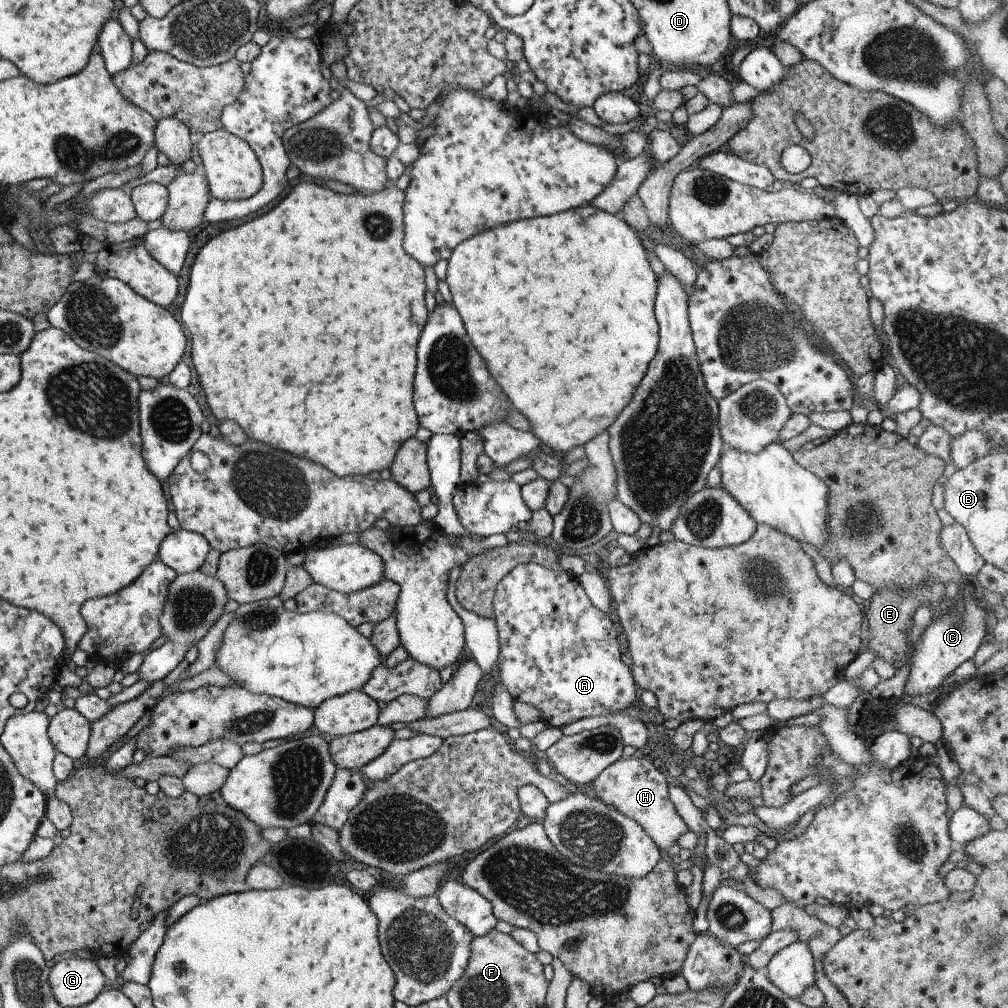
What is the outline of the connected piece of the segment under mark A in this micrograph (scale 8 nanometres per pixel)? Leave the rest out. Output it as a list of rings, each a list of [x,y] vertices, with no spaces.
[[[527,562],[527,564],[519,564],[513,567],[495,586],[496,590],[492,597],[492,610],[499,642],[499,656],[497,656],[498,668],[495,675],[513,701],[531,704],[533,708],[539,711],[539,720],[544,725],[558,729],[561,726],[565,726],[565,724],[571,724],[571,722],[579,720],[579,718],[585,718],[585,716],[619,713],[621,710],[630,707],[631,704],[636,703],[635,684],[631,672],[629,672],[629,667],[621,652],[619,652],[615,628],[613,628],[613,624],[611,624],[607,613],[600,612],[597,608],[593,607],[585,592],[583,592],[583,588],[579,586],[576,577],[573,577],[570,573],[560,568],[549,570],[549,568],[543,568],[543,566],[537,566],[537,564]]]

